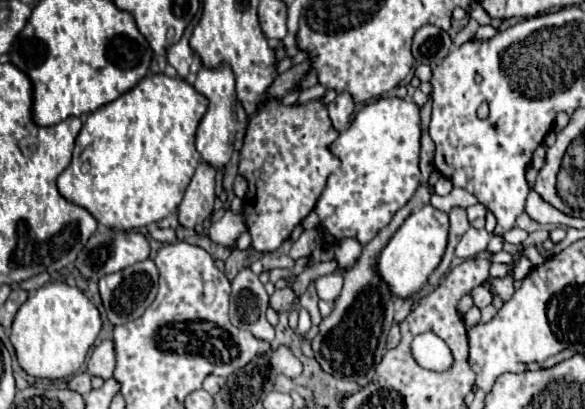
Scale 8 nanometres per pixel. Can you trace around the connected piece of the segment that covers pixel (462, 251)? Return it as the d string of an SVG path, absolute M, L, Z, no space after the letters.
M470 227L462 235L460 243L456 245L456 257L460 257L460 259L476 257L478 253L486 251L488 241L490 241L490 233L486 229L474 229L474 227Z

